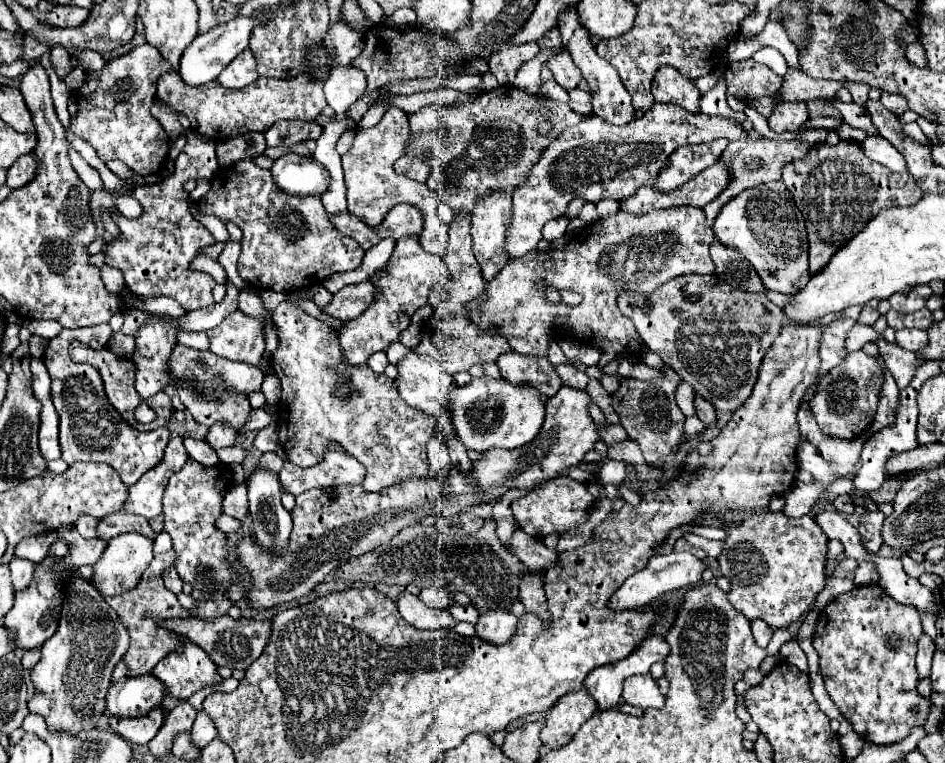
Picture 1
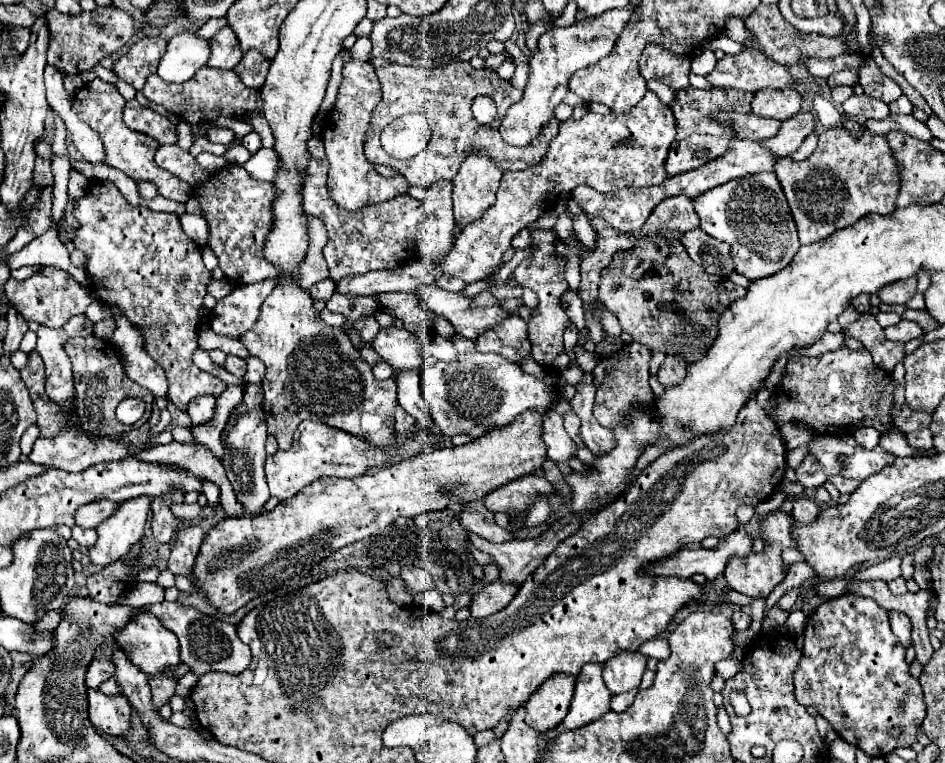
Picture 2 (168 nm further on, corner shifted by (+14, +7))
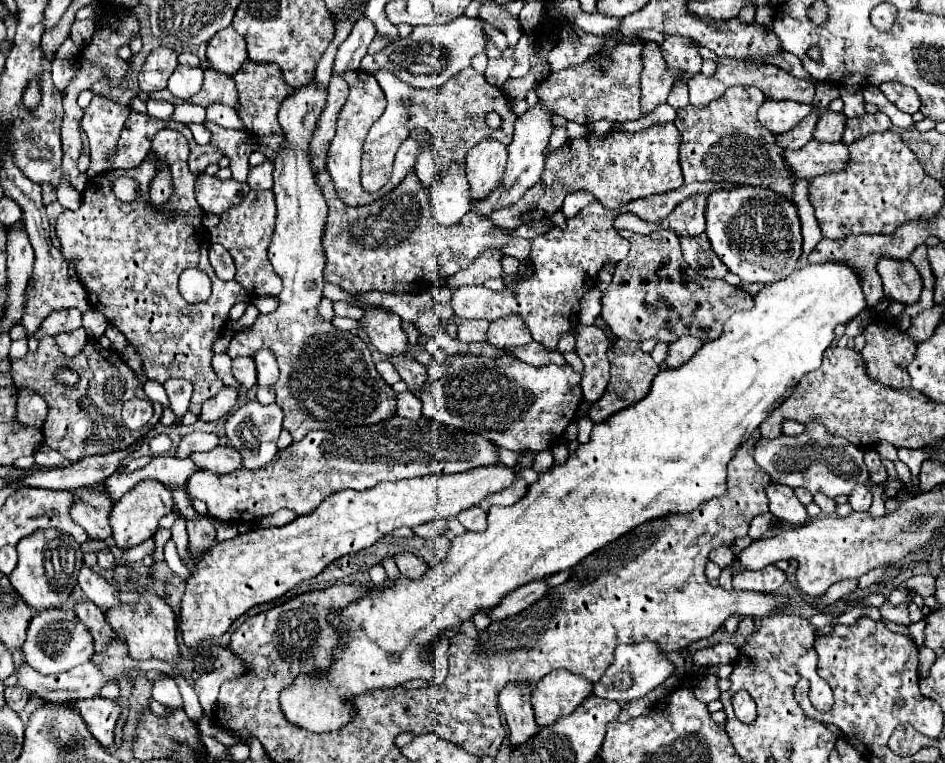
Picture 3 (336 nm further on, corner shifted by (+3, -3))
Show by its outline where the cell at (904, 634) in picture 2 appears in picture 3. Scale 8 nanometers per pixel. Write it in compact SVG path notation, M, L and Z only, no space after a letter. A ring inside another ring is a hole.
M887 600L887 602L881 606L881 616L887 618L889 622L897 622L897 624L905 624L905 626L911 624L909 612L907 612L907 604L905 604L905 602L899 604L899 606L895 606L895 604L891 604L891 602Z

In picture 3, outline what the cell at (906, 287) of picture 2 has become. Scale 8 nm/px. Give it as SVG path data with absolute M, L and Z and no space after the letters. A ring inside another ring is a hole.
M881 258L877 262L877 272L883 280L885 294L901 304L915 304L923 290L921 276L909 260Z

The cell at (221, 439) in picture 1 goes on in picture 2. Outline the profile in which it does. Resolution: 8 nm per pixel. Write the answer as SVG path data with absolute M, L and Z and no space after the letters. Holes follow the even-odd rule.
M198 396L188 406L188 416L192 420L192 426L202 426L214 416L214 398L212 396Z

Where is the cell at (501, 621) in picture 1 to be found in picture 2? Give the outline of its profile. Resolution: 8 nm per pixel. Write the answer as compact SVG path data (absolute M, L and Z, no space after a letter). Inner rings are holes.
M500 580L482 586L470 602L472 618L480 620L480 618L486 618L494 612L500 612L502 608L506 608L510 604L510 600L514 598L516 592L518 592L516 586L510 586L510 584L500 582Z

